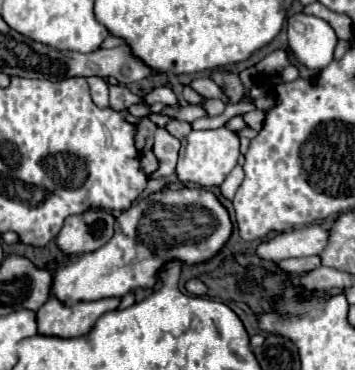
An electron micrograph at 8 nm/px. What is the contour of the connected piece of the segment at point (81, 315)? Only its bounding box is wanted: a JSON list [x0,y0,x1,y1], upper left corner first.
[37,297,121,337]

